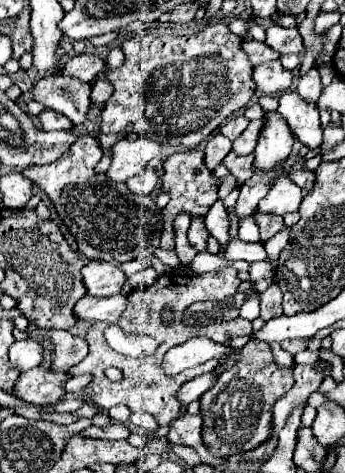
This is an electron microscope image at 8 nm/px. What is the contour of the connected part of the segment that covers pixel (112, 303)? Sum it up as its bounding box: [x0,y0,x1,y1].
[75,293,129,323]

